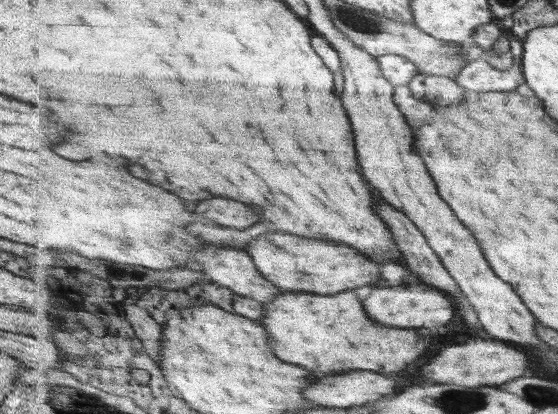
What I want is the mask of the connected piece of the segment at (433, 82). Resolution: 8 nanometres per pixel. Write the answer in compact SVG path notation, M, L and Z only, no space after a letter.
M418 74L409 84L412 96L416 99L427 98L441 106L451 106L463 100L464 89L455 80L444 76L425 76Z

